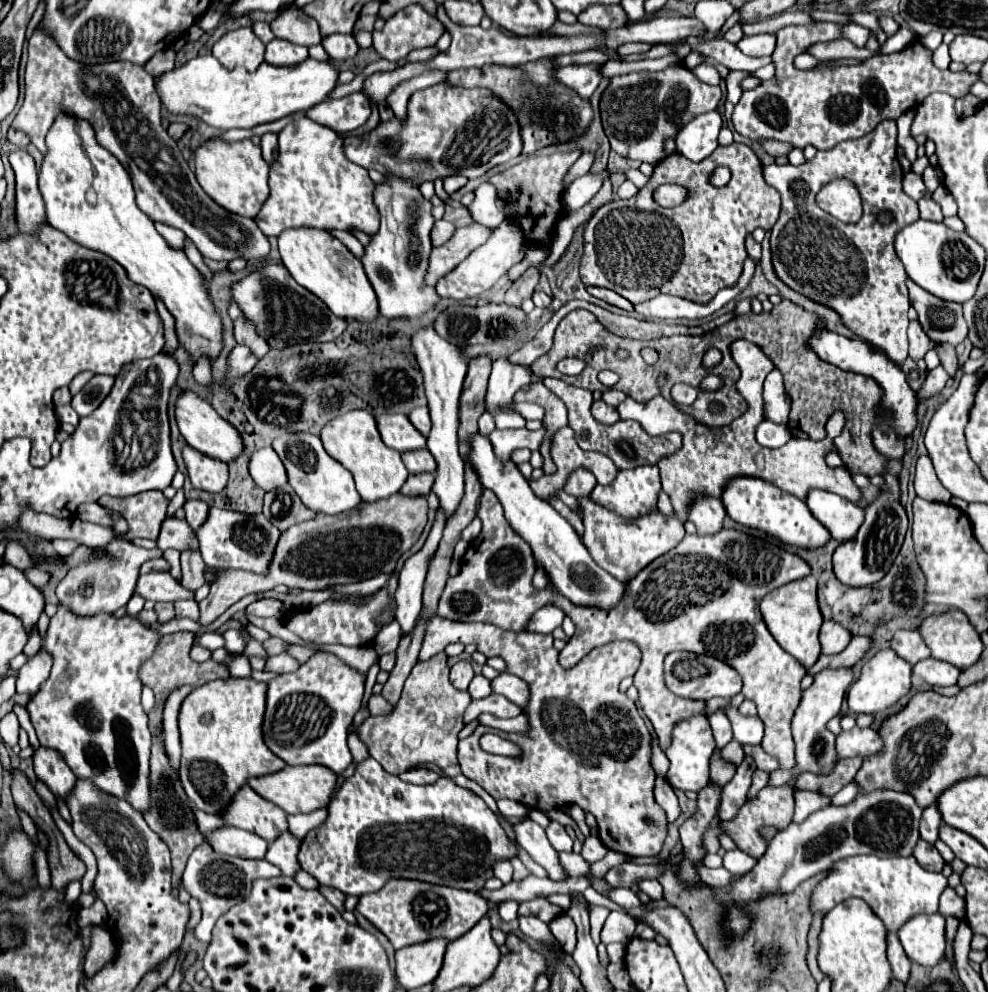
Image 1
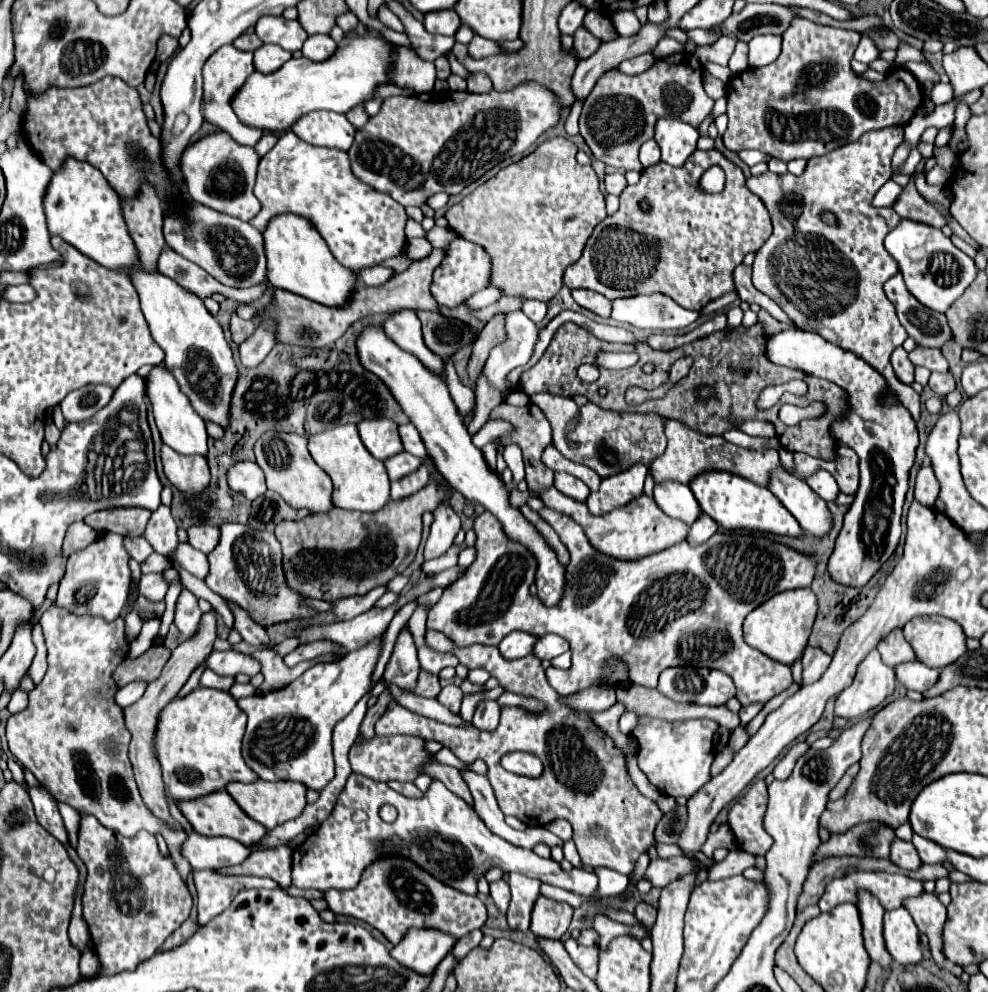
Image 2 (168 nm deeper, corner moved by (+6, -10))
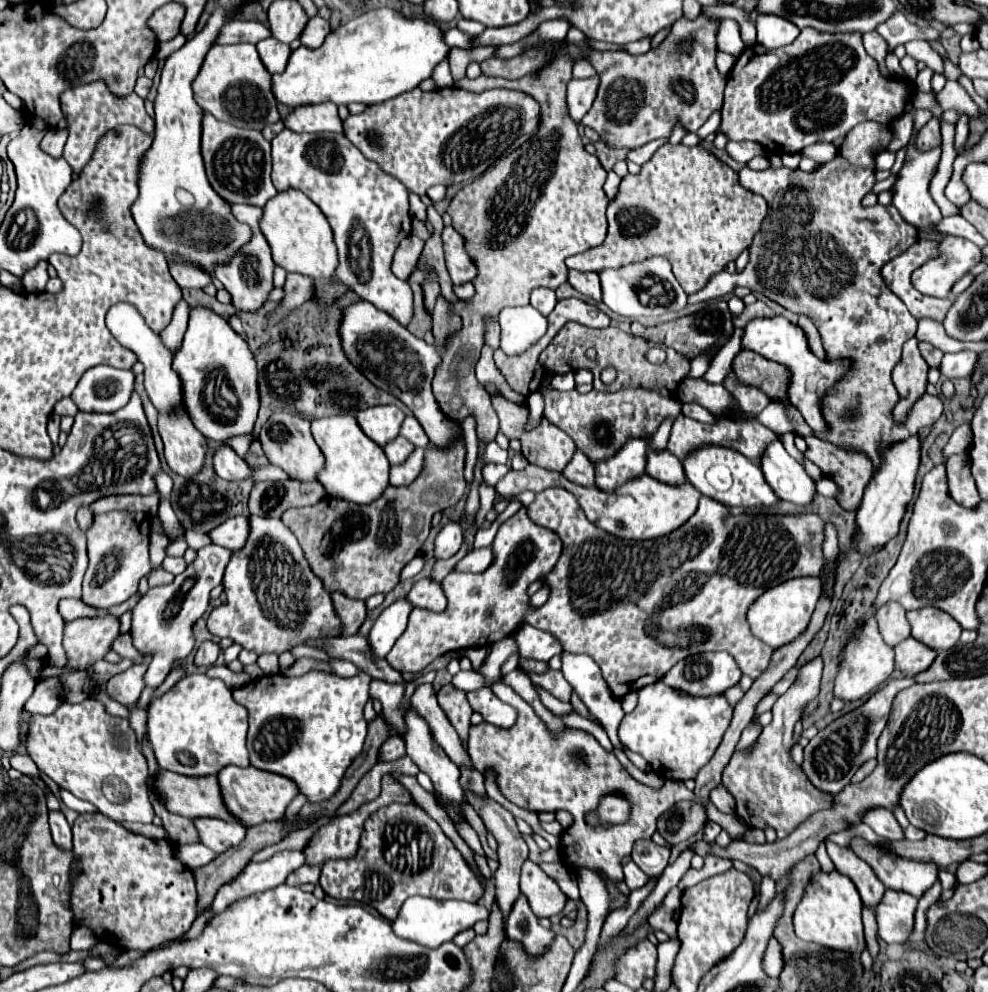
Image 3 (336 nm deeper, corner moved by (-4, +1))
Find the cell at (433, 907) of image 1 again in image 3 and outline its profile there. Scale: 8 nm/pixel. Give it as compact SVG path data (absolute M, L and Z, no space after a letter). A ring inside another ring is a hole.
M388 805L364 825L360 849L354 859L326 861L320 887L334 899L356 899L394 921L402 903L412 895L432 899L460 899L476 903L484 895L480 879L472 873L460 851L442 833L438 823L416 805Z

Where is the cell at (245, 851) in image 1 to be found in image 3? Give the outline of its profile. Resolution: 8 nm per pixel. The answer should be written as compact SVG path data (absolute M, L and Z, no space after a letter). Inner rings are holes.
M196 819L194 821L200 843L216 853L224 853L230 847L238 847L246 837L246 827L238 823L226 823L222 819Z

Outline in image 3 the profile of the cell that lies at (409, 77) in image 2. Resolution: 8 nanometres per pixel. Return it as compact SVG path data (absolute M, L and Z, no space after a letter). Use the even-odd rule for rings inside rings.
M438 63L438 67L434 67L434 75L432 75L436 87L450 87L454 85L452 77L450 77L450 69L448 63Z

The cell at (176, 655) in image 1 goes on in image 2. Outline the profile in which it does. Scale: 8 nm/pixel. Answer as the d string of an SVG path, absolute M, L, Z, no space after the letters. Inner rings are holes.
M154 646L148 652L144 652L140 658L130 660L126 658L116 672L112 674L114 682L118 686L126 686L132 680L144 680L144 682L152 682L154 678L160 676L160 670L164 668L166 660L170 658L170 650L166 650L164 646Z

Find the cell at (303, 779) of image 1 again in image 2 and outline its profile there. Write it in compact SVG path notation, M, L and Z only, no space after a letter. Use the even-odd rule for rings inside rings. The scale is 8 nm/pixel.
M256 780L252 784L242 784L242 782L228 782L224 786L226 792L234 798L234 802L242 808L246 816L252 820L260 822L266 830L272 830L286 820L292 820L302 814L306 806L306 786L300 786L298 782L266 782L266 780Z

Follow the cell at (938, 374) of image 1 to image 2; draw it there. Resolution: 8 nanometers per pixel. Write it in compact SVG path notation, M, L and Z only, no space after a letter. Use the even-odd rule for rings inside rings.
M932 372L928 386L930 386L938 396L946 396L948 392L952 392L952 390L956 388L956 382L954 382L954 376L952 376L950 372Z

